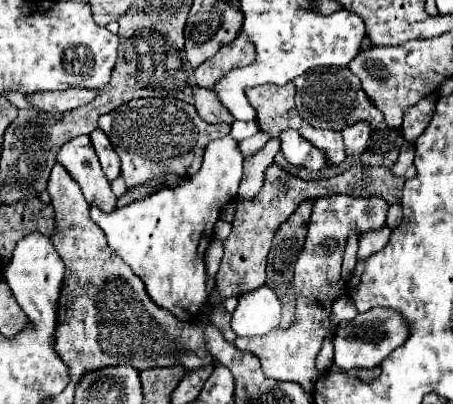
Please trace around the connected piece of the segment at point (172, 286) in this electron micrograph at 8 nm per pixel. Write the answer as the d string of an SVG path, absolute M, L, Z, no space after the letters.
M225 136L207 144L201 170L177 188L163 188L111 214L91 206L91 220L105 232L109 248L141 276L155 304L167 308L179 320L195 318L207 300L203 254L213 240L213 226L219 220L219 212L237 198L241 172L243 156L237 140Z

